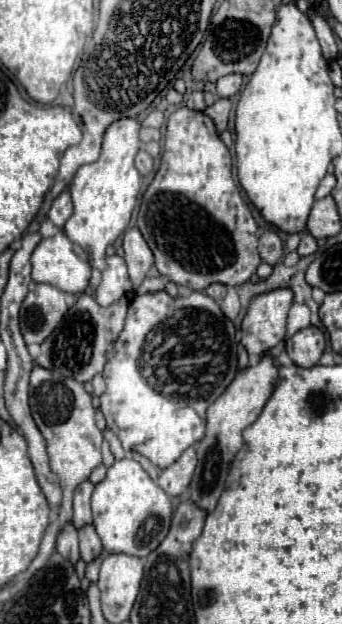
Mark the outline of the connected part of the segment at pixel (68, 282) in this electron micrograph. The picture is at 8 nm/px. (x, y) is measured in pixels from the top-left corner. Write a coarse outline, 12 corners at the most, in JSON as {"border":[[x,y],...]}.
{"border":[[64,232],[32,252],[32,280],[82,294],[88,254]]}

